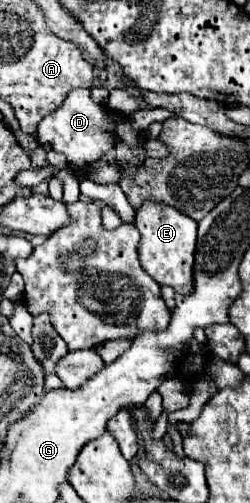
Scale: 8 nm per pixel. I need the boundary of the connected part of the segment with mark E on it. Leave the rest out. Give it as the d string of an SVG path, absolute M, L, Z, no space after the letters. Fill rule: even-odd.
M143 202L143 206L137 210L135 226L141 232L139 262L145 268L145 272L153 276L161 286L171 286L179 294L191 294L197 222L167 204Z

